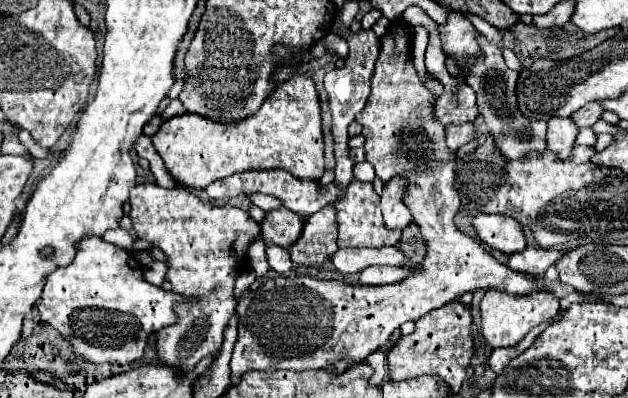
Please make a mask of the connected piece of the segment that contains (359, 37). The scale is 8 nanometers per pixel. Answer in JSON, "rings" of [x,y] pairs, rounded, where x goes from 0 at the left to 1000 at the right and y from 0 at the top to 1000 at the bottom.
{"rings":[[[541,68],[545,93],[551,98],[557,133],[551,143],[551,158],[545,173],[529,173],[519,183],[516,193],[516,219],[522,229],[525,244],[525,269],[529,269],[529,329],[532,329],[532,374],[535,374],[535,425],[532,425],[532,460],[535,470],[541,470],[541,480],[551,480],[554,455],[564,450],[561,440],[561,420],[564,410],[554,399],[554,314],[564,304],[564,289],[570,279],[576,279],[576,269],[583,264],[583,249],[589,239],[589,188],[596,178],[596,158],[602,148],[602,128],[605,128],[605,98],[592,83],[592,78],[570,78],[561,83],[557,68]]]}

